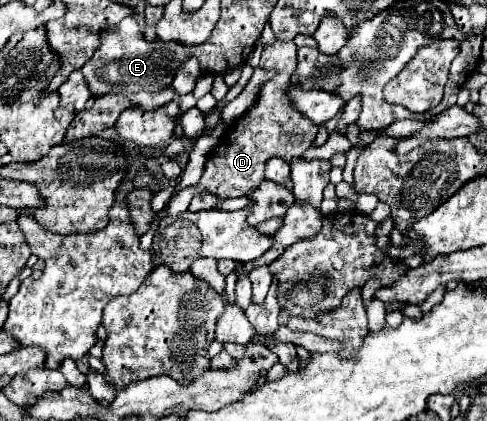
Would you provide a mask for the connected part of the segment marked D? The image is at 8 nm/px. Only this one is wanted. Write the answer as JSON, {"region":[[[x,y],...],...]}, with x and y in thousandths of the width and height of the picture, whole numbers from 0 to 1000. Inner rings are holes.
{"region":[[[563,100],[559,109],[546,109],[534,138],[534,157],[546,166],[567,166],[567,181],[538,209],[530,238],[517,247],[517,257],[493,276],[472,304],[468,318],[460,323],[460,337],[448,342],[423,394],[411,432],[394,447],[382,447],[366,456],[345,485],[341,504],[345,508],[374,508],[386,499],[386,485],[398,461],[411,456],[431,456],[448,470],[493,470],[493,466],[513,466],[534,432],[542,428],[542,390],[554,375],[579,375],[595,385],[604,371],[620,371],[641,337],[649,333],[653,318],[653,295],[616,271],[591,228],[583,223],[583,204],[591,200],[591,185],[600,166],[608,166],[608,105],[604,100]]]}

